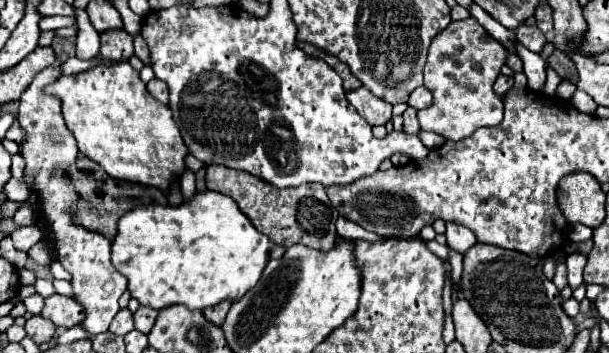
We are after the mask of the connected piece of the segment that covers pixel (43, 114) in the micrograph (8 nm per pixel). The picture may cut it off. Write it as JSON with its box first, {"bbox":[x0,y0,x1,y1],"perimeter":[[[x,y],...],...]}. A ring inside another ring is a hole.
{"bbox":[17,62,127,336],"perimeter":[[[55,62],[53,66],[37,74],[33,84],[19,98],[17,122],[25,132],[19,148],[21,156],[27,162],[23,180],[29,186],[29,198],[21,202],[19,208],[31,206],[35,210],[41,228],[47,234],[49,246],[55,250],[55,256],[63,264],[63,268],[71,274],[75,300],[85,308],[85,318],[79,322],[79,326],[89,336],[97,336],[109,328],[113,316],[117,314],[119,298],[127,290],[127,280],[113,268],[109,260],[111,242],[101,232],[89,230],[75,222],[79,194],[73,186],[73,178],[67,174],[67,168],[75,164],[79,148],[61,116],[61,102],[57,98],[43,94],[43,88],[59,78],[59,66],[61,64]]]}

